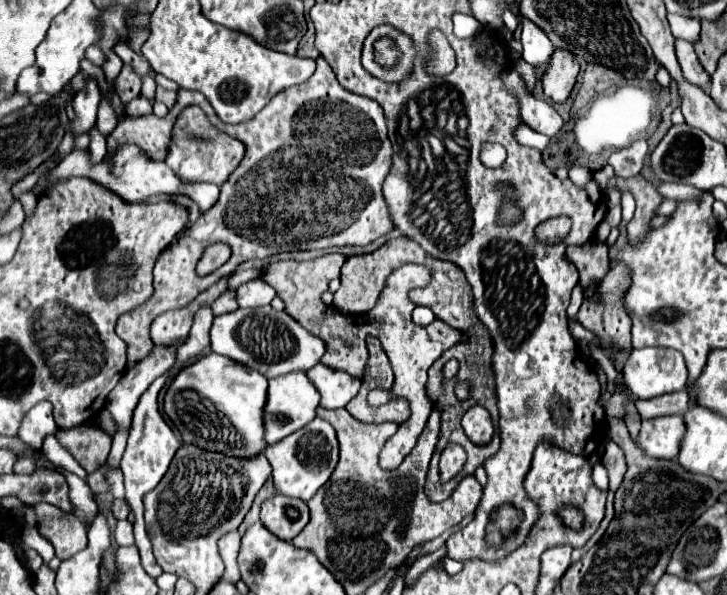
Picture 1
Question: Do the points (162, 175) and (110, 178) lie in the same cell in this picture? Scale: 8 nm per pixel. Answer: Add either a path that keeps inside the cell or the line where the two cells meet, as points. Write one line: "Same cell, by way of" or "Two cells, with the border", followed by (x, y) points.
Same cell, by way of (136, 178)

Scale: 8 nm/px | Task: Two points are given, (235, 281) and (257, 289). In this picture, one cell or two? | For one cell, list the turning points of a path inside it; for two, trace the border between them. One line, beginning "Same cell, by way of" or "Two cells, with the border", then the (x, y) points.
Two cells, with the border (236, 289), (238, 289), (240, 286), (242, 286), (242, 284), (245, 284), (246, 282), (261, 279)

